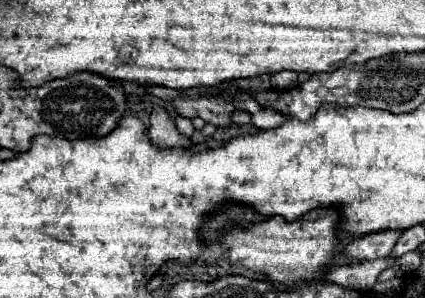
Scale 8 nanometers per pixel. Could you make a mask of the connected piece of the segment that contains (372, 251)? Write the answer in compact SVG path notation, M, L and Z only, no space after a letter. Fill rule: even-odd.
M380 230L362 236L360 240L346 246L348 256L356 260L374 260L390 256L392 248L396 246L396 238L400 238L404 230Z

